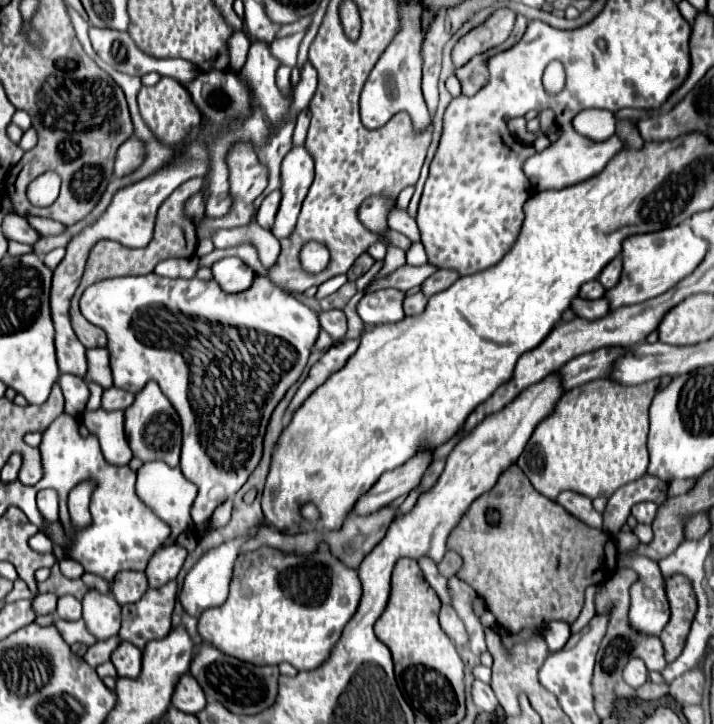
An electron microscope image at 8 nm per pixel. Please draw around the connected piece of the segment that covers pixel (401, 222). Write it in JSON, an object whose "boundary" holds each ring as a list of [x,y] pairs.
{"boundary":[[[391,210],[391,214],[389,214],[389,228],[405,234],[411,242],[419,242],[421,240],[417,222],[407,214],[407,210]]]}

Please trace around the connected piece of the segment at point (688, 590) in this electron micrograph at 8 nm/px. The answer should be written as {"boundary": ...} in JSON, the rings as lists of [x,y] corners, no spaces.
{"boundary":[[[673,574],[665,580],[665,592],[671,606],[671,620],[659,637],[667,662],[673,662],[683,652],[687,634],[691,630],[691,622],[697,612],[697,598],[689,580],[685,580],[685,586],[683,586],[681,574]]]}

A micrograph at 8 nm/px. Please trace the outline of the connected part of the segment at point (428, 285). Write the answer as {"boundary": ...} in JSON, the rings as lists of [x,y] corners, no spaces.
{"boundary":[[[437,270],[435,274],[431,274],[423,284],[421,284],[421,292],[423,296],[431,296],[435,292],[441,292],[445,288],[449,288],[459,276],[455,276],[451,270]]]}

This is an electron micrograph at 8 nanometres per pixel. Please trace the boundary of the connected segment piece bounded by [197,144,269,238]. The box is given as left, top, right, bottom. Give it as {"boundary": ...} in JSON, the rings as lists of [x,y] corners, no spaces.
{"boundary":[[[237,144],[231,154],[227,156],[229,162],[229,180],[231,180],[231,196],[235,198],[235,206],[233,206],[233,214],[229,214],[229,218],[219,218],[219,220],[211,220],[205,218],[201,222],[201,226],[197,226],[197,234],[199,238],[207,238],[213,230],[217,228],[237,228],[237,226],[245,226],[249,224],[249,220],[253,218],[253,200],[267,188],[269,182],[269,170],[265,164],[259,162],[259,158],[255,156],[255,152],[251,148],[247,148],[247,144]]]}

